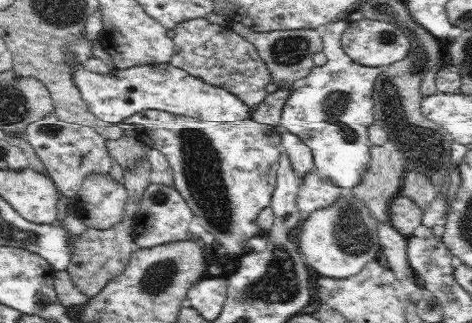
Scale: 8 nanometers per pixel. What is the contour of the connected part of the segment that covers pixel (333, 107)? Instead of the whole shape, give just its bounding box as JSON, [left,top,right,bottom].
[280,19,381,189]

